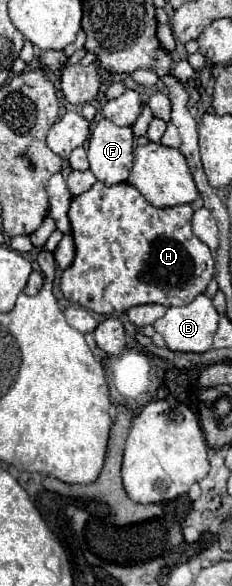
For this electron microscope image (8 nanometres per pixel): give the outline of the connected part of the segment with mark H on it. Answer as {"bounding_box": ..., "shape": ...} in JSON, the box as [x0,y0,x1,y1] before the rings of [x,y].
{"bounding_box":[63,181,215,315],"shape":[[[97,181],[87,193],[75,197],[69,207],[69,219],[75,241],[75,261],[63,271],[63,295],[69,301],[79,303],[89,311],[101,315],[123,313],[135,305],[145,303],[159,303],[165,307],[191,303],[195,295],[201,295],[207,289],[209,281],[215,275],[215,261],[211,249],[199,237],[193,235],[191,217],[191,205],[157,209],[149,205],[145,197],[127,183],[105,187]]]}

